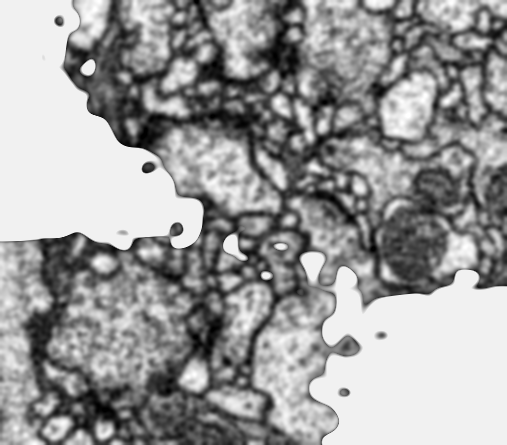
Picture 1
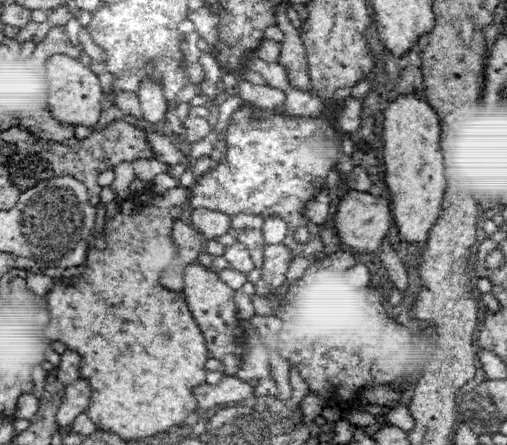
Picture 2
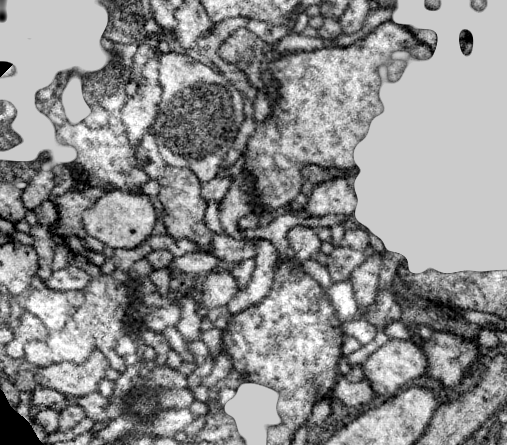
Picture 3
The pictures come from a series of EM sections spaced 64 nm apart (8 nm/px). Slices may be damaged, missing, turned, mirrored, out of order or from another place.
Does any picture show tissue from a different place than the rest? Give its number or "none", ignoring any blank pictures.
none

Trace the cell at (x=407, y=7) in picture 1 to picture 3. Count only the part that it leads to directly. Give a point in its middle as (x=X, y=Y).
(x=69, y=278)

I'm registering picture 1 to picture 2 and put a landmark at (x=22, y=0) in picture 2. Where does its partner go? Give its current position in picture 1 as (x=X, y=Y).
(x=463, y=23)

